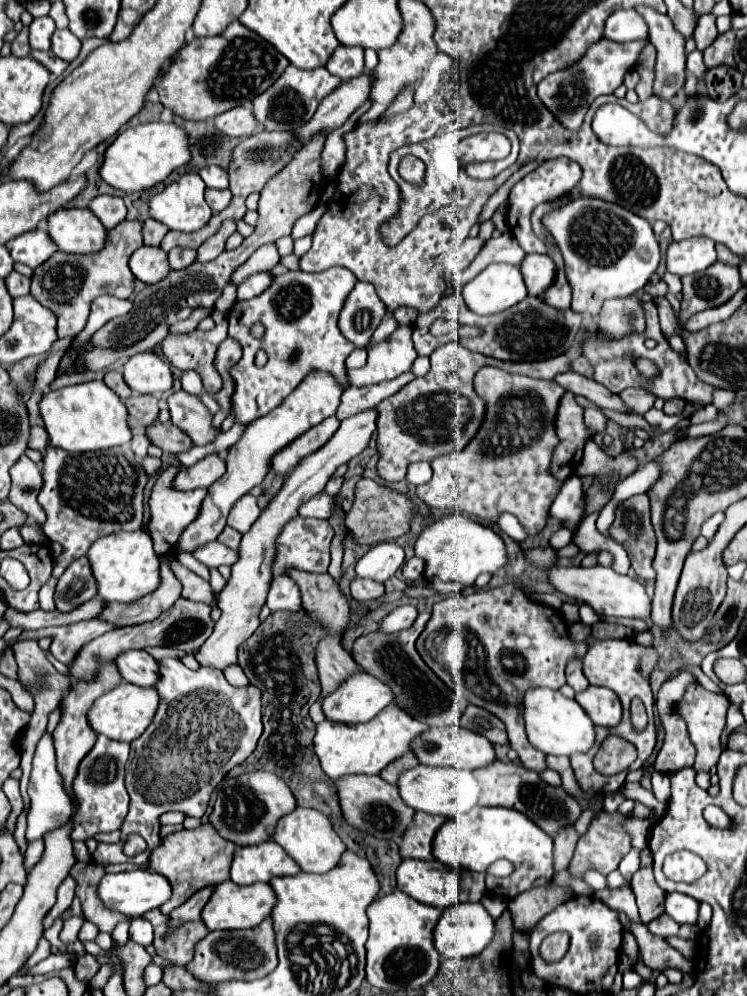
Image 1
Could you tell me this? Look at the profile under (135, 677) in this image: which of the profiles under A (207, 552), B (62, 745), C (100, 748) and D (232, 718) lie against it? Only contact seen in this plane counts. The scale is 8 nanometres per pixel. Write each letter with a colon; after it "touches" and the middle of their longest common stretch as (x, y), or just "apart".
A: apart
B: touches (118, 671)
C: apart
D: touches (158, 673)

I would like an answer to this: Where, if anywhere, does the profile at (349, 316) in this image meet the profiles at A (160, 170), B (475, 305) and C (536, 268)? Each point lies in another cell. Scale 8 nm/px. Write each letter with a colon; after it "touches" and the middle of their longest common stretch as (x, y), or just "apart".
A: apart
B: apart
C: apart

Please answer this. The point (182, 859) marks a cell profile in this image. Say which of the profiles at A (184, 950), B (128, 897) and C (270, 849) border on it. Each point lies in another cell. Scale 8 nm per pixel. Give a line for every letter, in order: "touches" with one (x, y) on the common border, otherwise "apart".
A: touches (162, 912)
B: touches (164, 878)
C: touches (231, 862)

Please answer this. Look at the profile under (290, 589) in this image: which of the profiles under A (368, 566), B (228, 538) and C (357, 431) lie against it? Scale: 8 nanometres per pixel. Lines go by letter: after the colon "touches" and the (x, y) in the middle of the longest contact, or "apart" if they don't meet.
A: apart
B: apart
C: touches (268, 591)

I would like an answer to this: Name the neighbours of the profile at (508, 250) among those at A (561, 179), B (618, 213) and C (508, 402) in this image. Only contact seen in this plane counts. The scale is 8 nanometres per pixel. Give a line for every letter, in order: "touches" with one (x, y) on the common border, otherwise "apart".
A: touches (517, 242)
B: apart
C: apart

